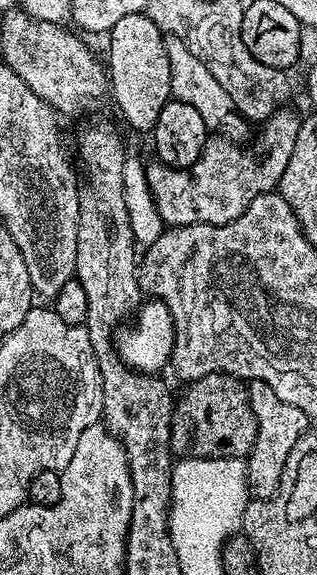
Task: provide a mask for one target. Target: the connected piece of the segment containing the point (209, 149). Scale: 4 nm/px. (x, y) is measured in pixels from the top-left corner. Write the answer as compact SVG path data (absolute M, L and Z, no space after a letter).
M289 110L276 112L271 118L263 121L260 137L253 148L239 148L232 140L223 140L220 134L209 135L206 146L193 168L169 168L167 164L152 162L147 165L149 189L158 208L158 214L165 225L181 228L191 224L229 224L236 220L262 194L279 189L282 174L290 163L290 154L294 154L294 142L298 142L298 130L301 117Z

